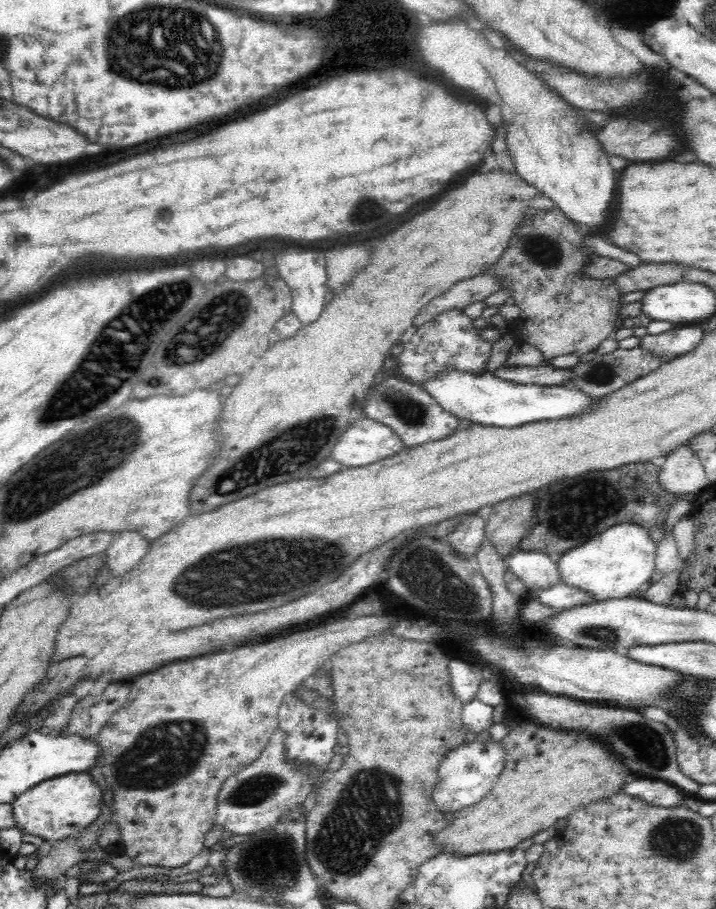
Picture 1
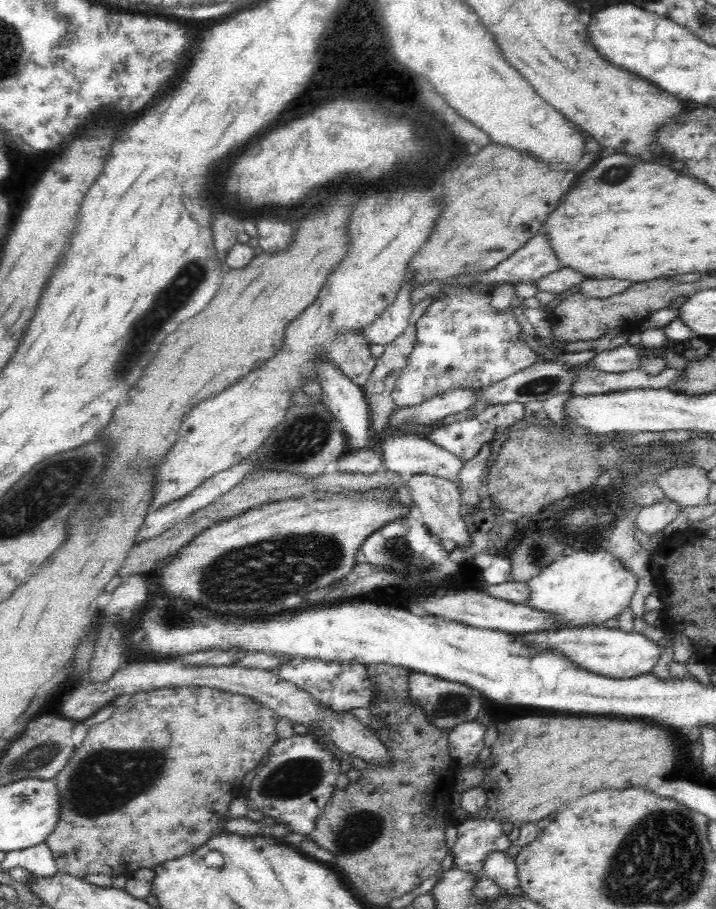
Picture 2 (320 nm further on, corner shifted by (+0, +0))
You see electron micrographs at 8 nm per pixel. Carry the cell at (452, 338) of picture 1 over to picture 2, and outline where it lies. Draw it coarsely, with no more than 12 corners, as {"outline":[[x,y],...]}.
{"outline":[[432,296],[391,394],[414,406],[537,362],[514,308]]}

